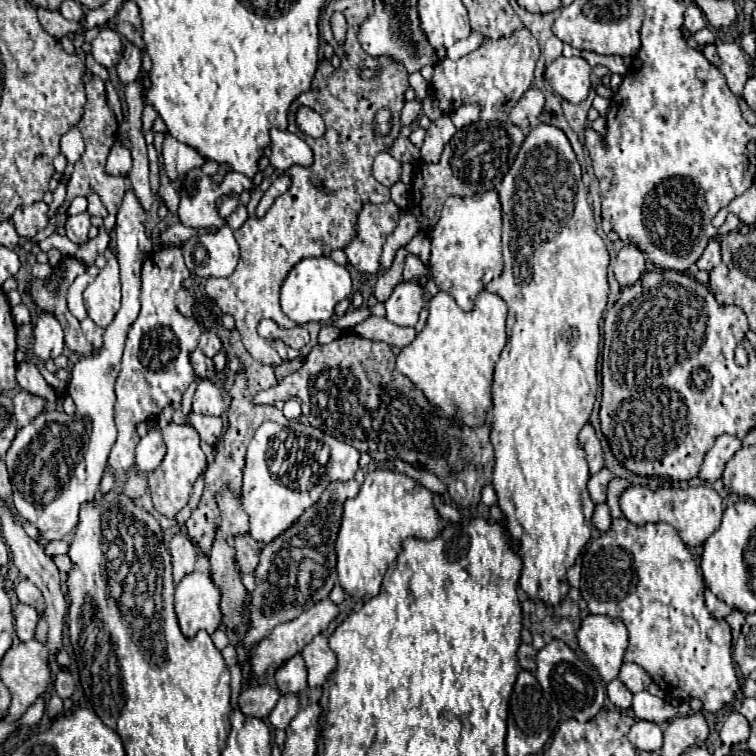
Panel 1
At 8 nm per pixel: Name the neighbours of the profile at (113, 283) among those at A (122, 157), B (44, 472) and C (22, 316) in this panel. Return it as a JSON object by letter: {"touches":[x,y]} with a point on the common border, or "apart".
{"A":"apart","B":{"touches":[120,290]},"C":"apart"}

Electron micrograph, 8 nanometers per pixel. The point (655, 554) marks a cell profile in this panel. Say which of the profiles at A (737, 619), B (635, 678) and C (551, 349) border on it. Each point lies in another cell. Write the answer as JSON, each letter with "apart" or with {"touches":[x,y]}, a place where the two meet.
{"A":{"touches":[730,629]},"B":{"touches":[641,668]},"C":{"touches":[587,545]}}

